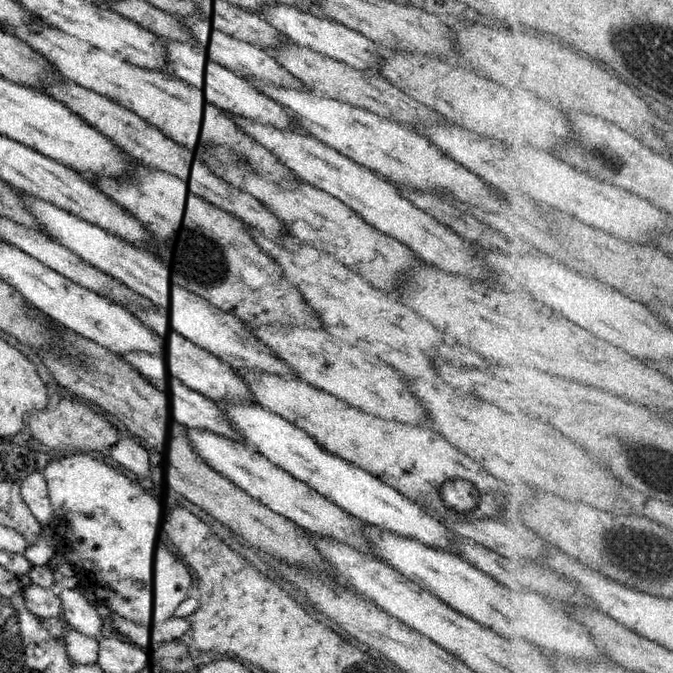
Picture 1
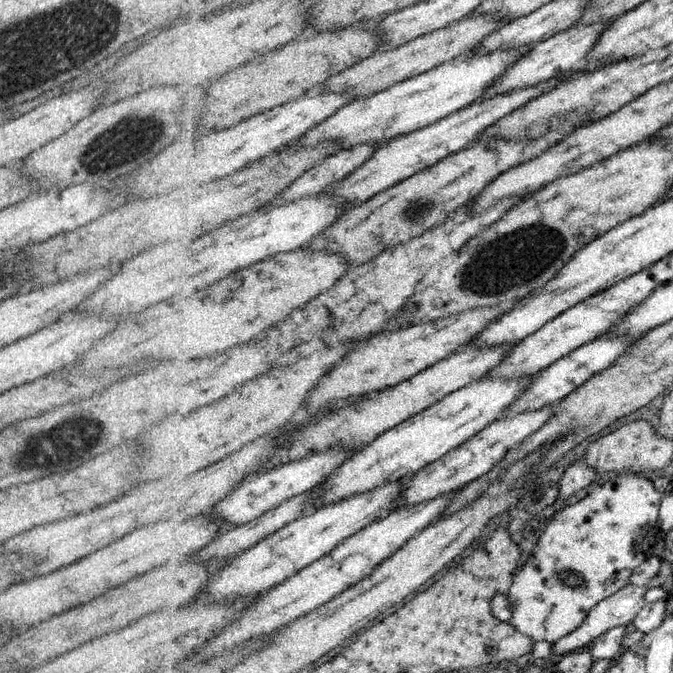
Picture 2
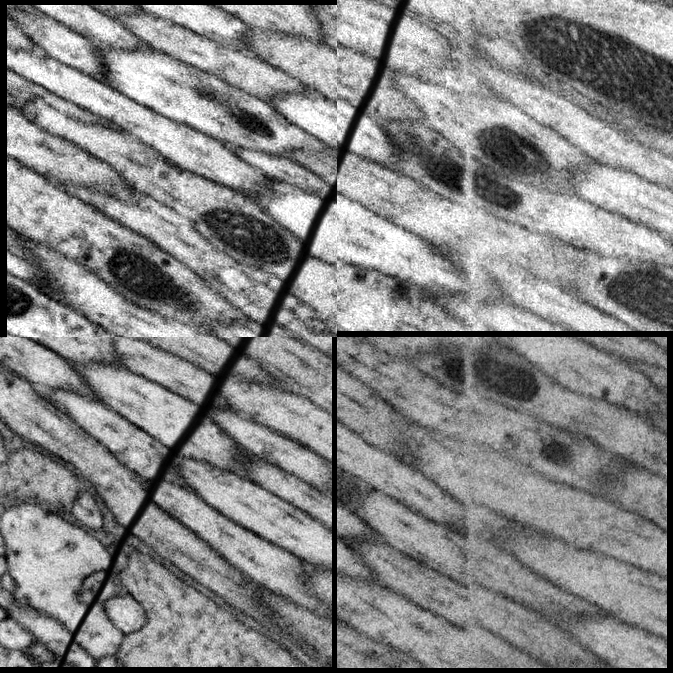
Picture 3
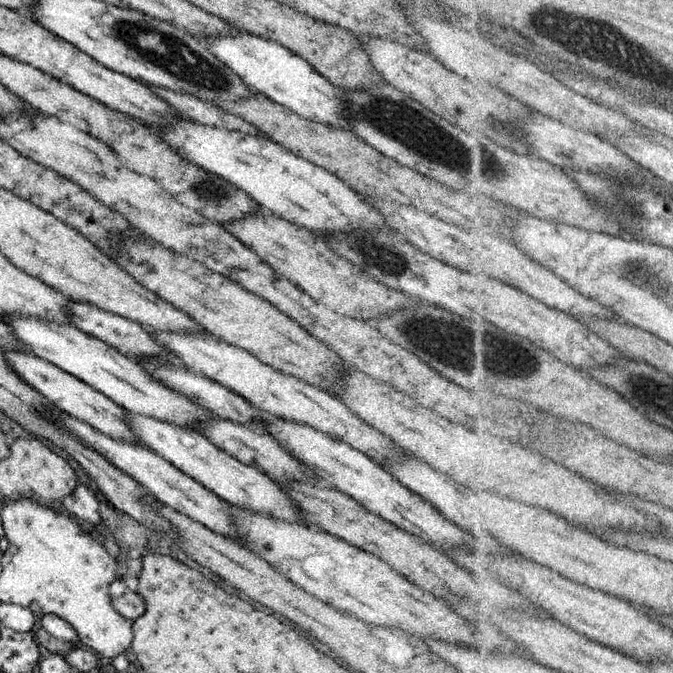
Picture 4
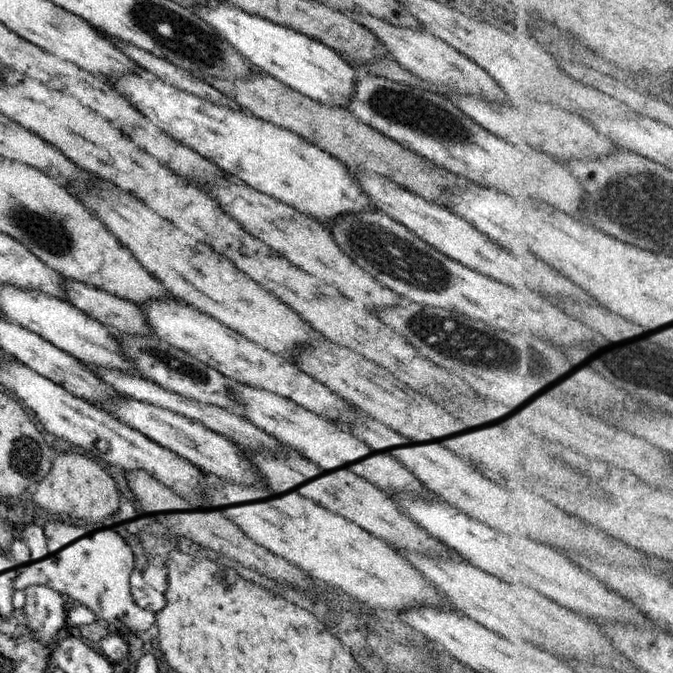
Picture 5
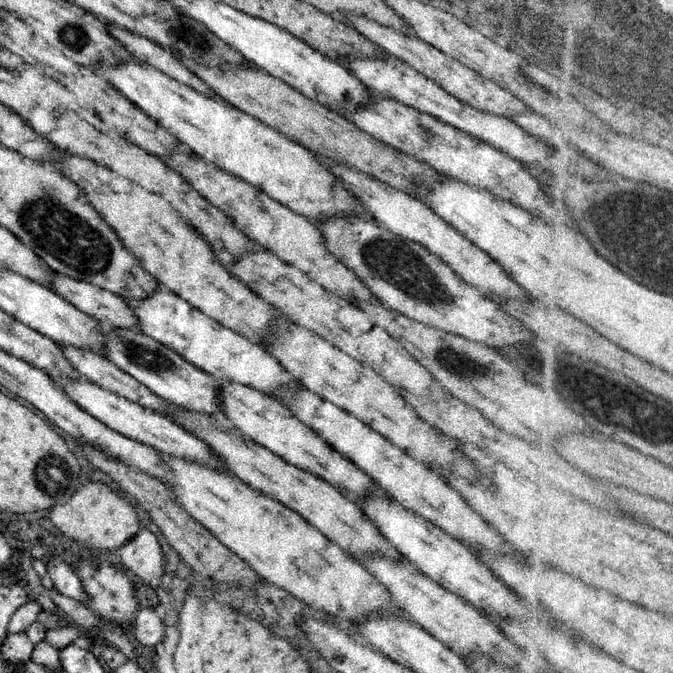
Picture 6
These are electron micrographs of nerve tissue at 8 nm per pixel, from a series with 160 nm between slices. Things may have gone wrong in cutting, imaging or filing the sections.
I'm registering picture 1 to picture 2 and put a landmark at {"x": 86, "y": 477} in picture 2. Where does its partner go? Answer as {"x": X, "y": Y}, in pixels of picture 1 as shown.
{"x": 607, "y": 487}

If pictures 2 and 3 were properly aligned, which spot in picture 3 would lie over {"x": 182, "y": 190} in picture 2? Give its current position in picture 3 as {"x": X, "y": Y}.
{"x": 475, "y": 208}

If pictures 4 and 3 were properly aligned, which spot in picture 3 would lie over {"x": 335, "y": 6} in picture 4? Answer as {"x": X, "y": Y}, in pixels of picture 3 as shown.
{"x": 347, "y": 28}

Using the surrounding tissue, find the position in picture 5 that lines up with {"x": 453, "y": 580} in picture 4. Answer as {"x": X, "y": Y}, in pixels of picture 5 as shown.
{"x": 488, "y": 576}

